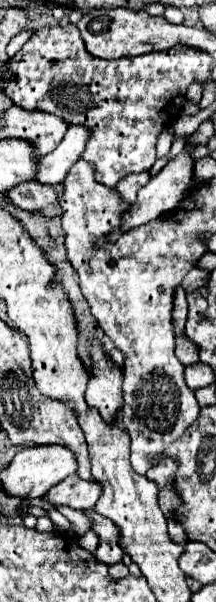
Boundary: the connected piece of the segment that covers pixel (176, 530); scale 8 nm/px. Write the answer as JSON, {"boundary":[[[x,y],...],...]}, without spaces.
{"boundary":[[[168,516],[168,532],[170,532],[170,536],[172,536],[172,540],[176,544],[186,544],[188,542],[188,538],[186,538],[180,522],[174,516]]]}

